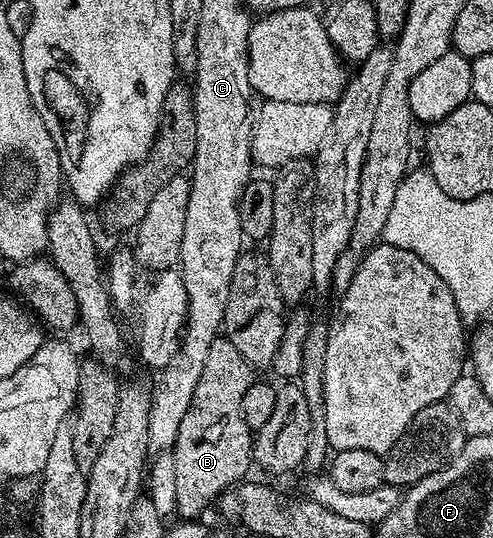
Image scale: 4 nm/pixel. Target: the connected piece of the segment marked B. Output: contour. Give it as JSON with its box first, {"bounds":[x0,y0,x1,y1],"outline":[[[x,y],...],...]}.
{"bounds":[171,337,255,521],"outline":[[[218,337],[211,341],[207,352],[207,361],[203,364],[203,371],[199,375],[198,384],[195,385],[194,397],[179,425],[178,437],[171,448],[175,461],[175,501],[177,502],[176,514],[182,520],[193,521],[204,513],[208,507],[212,508],[221,494],[229,487],[242,482],[251,468],[253,458],[253,435],[247,421],[243,421],[243,393],[255,381],[254,368],[231,345],[231,341]]]}

